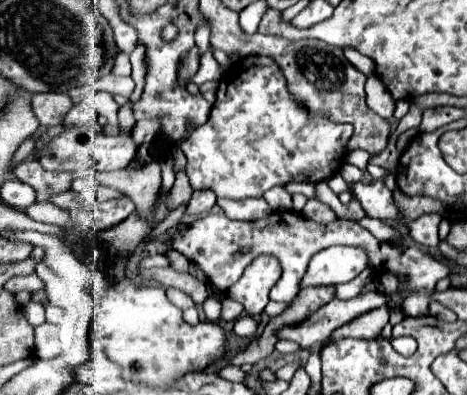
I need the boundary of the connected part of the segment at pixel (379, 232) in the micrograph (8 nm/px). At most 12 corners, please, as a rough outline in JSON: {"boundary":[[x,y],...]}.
{"boundary":[[362,219],[366,227],[376,239],[388,241],[396,239],[400,233],[382,221]]}

